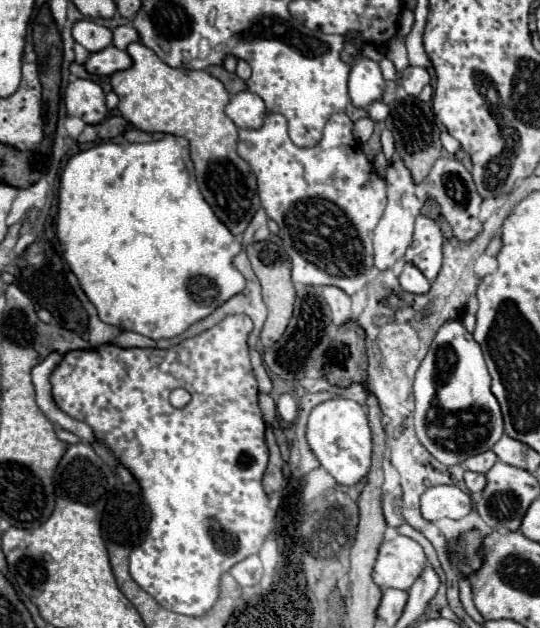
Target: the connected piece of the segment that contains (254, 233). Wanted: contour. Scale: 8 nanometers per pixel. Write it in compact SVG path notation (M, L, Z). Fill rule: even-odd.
M259 209L259 211L255 213L255 217L251 219L249 227L247 227L245 233L243 233L243 245L249 245L249 243L255 243L255 241L267 239L267 237L269 237L267 221L269 221L267 213L265 213L263 209Z

